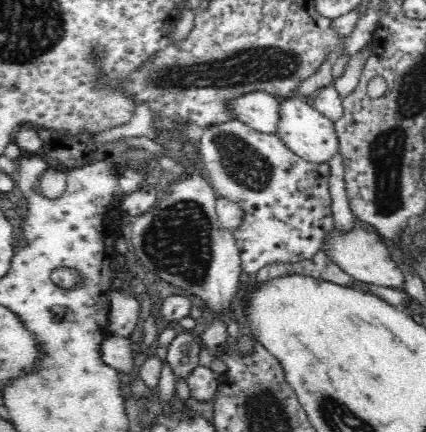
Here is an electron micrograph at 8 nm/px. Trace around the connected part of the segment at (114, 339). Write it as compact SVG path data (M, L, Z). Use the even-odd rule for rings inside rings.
M109 334L100 346L100 351L102 359L109 366L115 368L124 379L129 379L126 376L131 373L134 366L133 349L129 339Z

